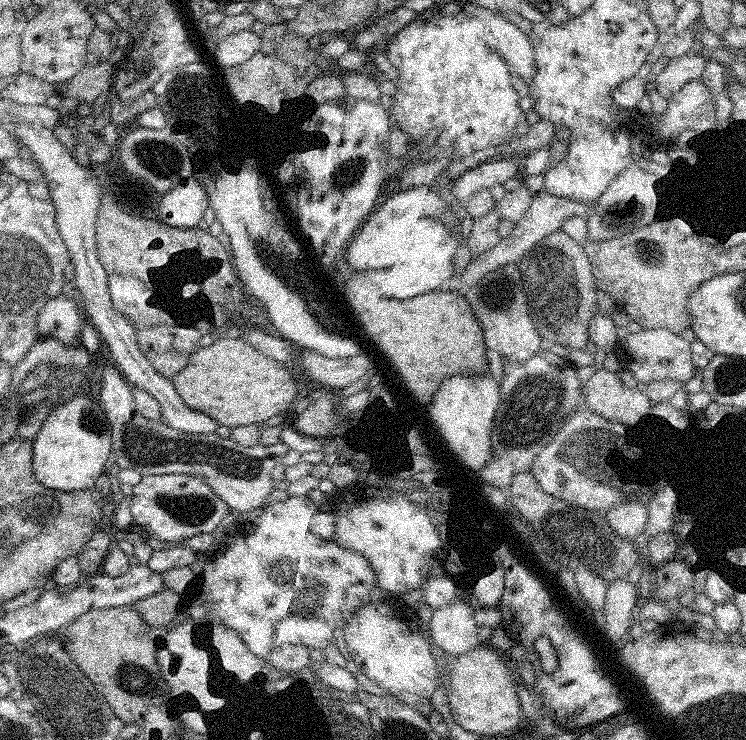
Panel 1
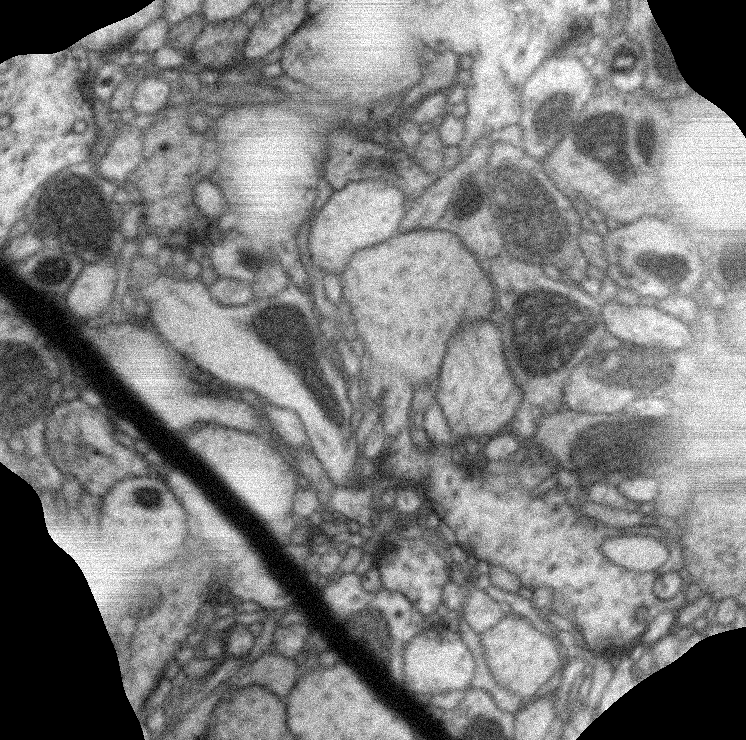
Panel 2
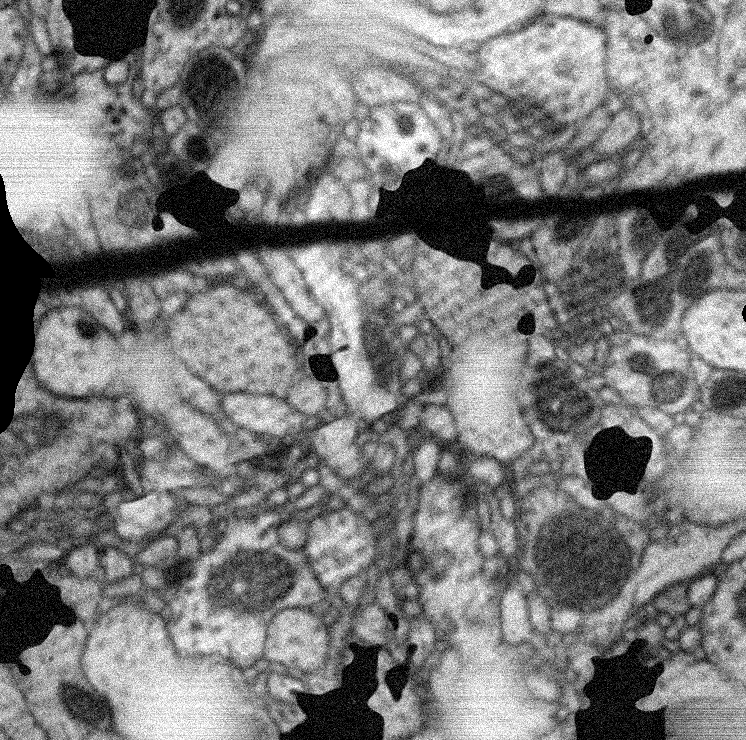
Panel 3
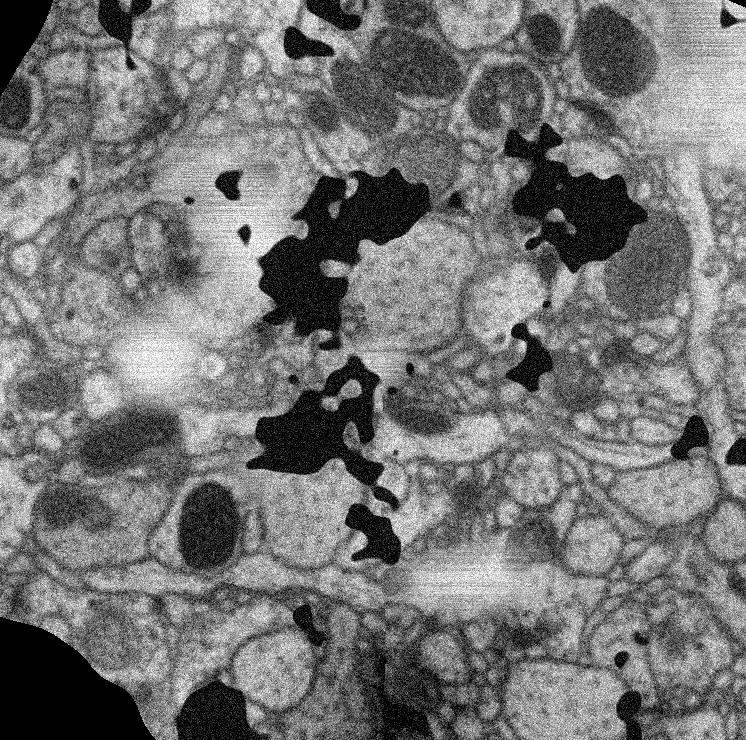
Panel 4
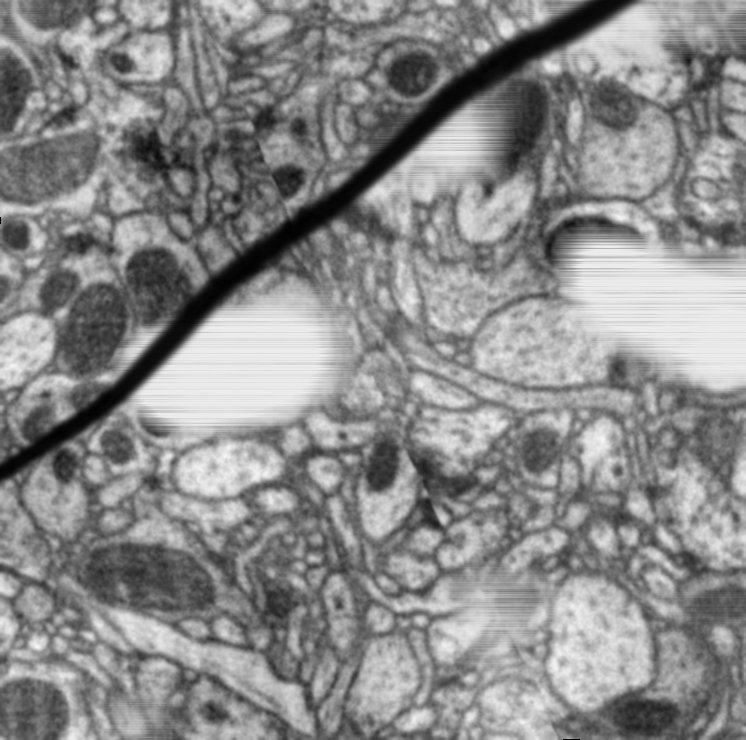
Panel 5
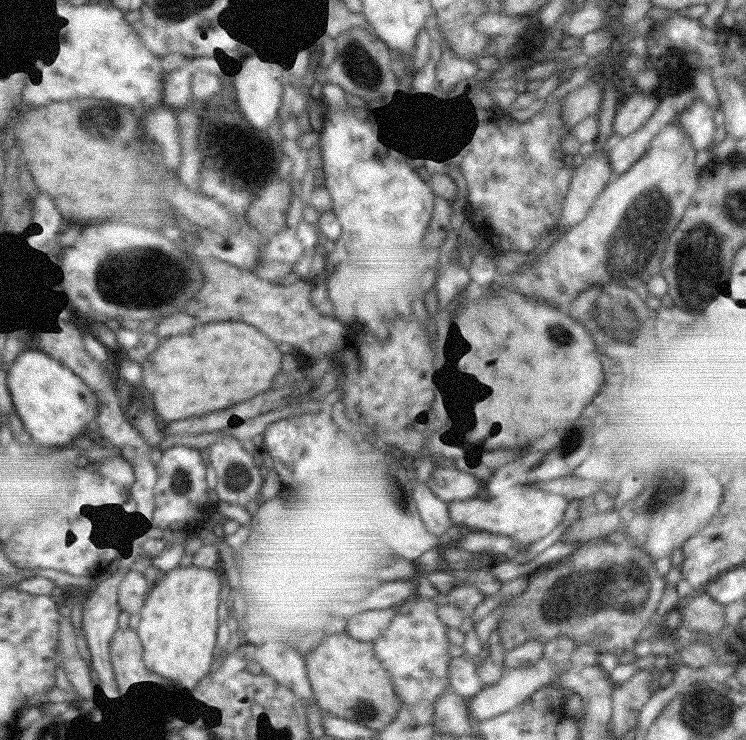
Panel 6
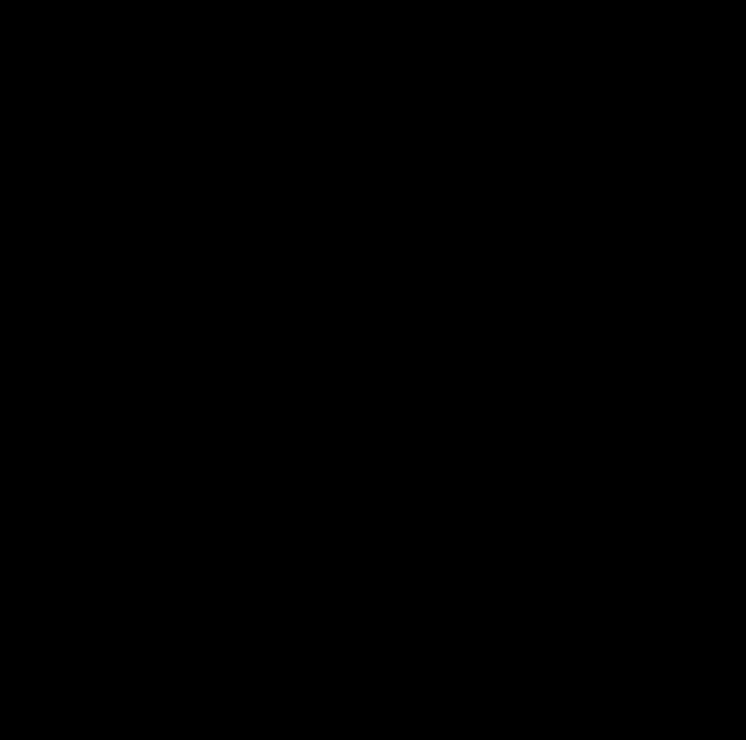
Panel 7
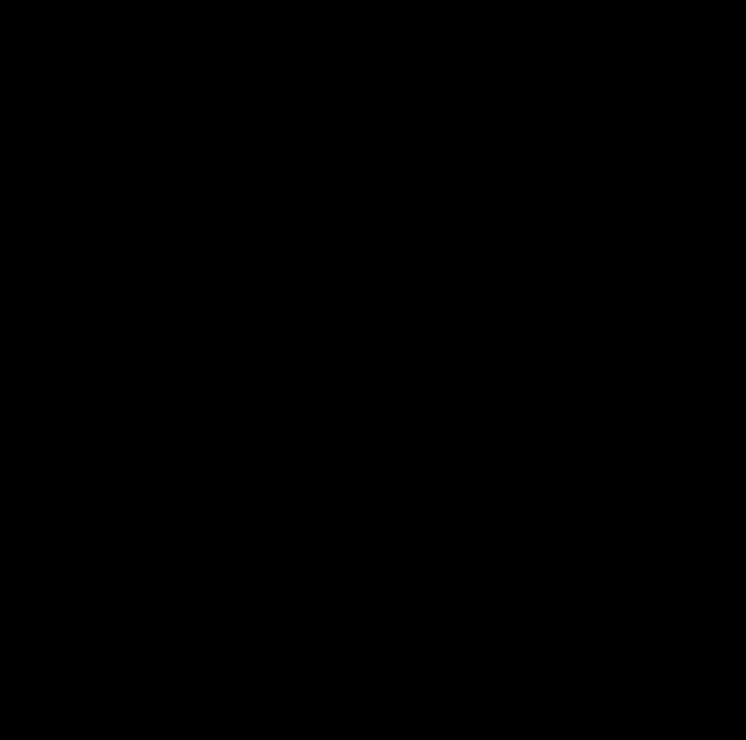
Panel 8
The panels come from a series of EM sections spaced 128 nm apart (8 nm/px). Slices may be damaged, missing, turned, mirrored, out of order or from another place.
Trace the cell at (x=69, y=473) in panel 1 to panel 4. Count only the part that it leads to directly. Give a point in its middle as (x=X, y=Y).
(x=277, y=671)

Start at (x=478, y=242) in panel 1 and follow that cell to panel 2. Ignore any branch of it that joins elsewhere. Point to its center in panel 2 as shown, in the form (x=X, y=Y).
(x=429, y=154)

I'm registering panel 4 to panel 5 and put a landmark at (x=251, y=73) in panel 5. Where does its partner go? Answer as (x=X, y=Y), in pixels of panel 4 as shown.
(x=161, y=118)

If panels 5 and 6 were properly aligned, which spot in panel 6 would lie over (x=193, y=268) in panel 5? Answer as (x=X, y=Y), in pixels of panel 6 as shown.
(x=611, y=212)

